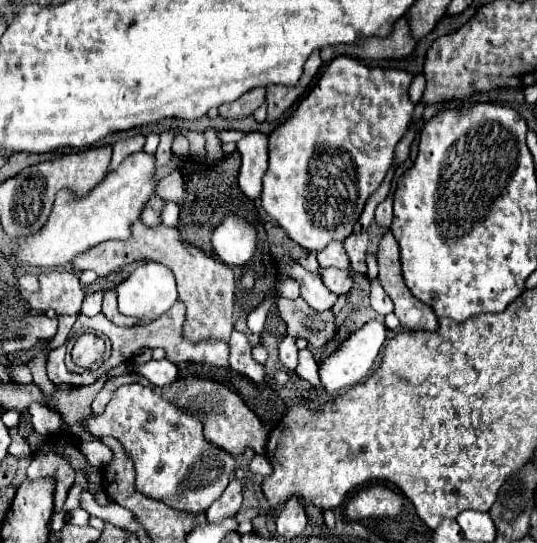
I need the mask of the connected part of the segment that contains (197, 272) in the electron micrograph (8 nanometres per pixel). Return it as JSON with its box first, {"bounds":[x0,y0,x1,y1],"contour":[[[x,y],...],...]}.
{"bounds":[72,222,236,342],"contour":[[[136,222],[132,226],[132,236],[126,242],[102,242],[94,246],[92,250],[76,256],[72,262],[78,270],[94,270],[98,276],[108,276],[110,272],[116,272],[124,264],[152,260],[168,266],[178,282],[178,294],[180,302],[186,306],[186,322],[184,322],[184,338],[190,342],[200,340],[224,340],[230,342],[230,332],[234,330],[232,314],[234,314],[234,290],[236,290],[236,278],[230,266],[206,256],[202,250],[184,244],[180,240],[180,234],[176,228],[158,226],[148,228],[142,222]]]}

